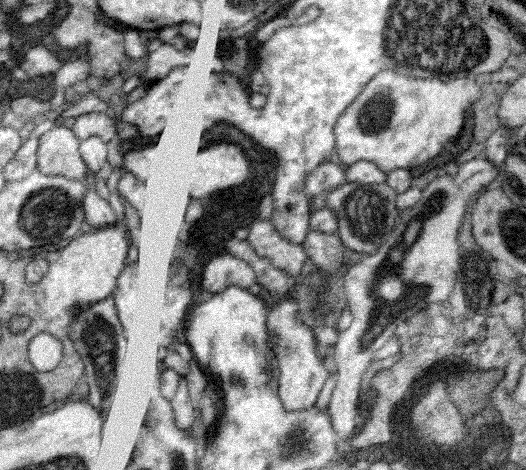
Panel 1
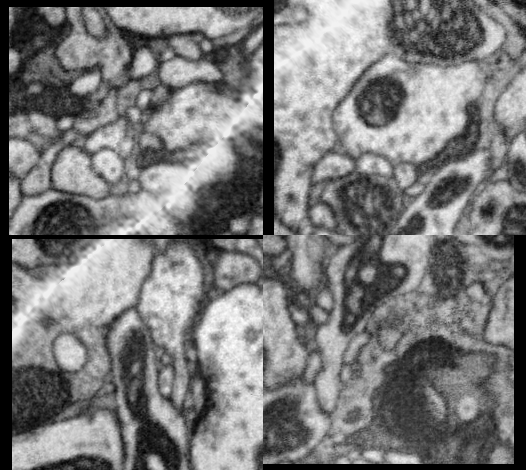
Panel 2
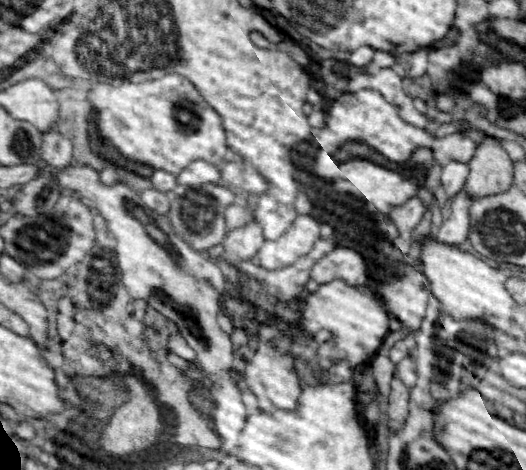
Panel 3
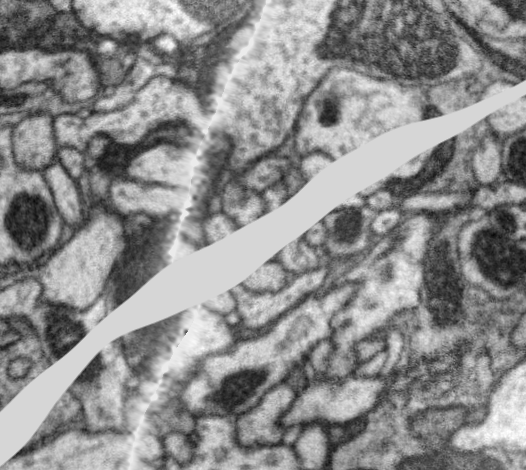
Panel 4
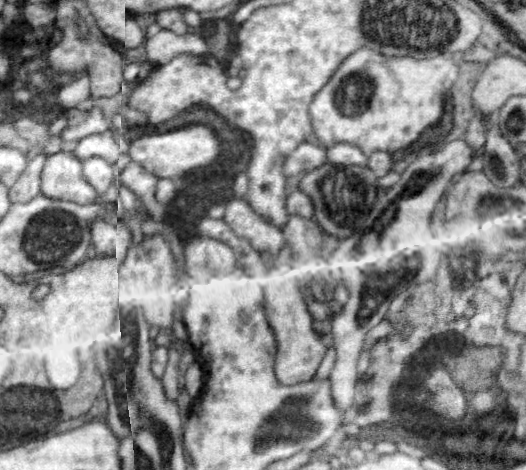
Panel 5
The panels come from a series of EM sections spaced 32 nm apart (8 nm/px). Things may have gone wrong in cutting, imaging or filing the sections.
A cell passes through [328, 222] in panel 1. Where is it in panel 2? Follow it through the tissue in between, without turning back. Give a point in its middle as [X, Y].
[320, 215]

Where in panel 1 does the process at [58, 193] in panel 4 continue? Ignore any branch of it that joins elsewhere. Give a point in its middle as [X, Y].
[99, 214]

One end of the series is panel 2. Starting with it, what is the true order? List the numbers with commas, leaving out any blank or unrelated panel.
2, 5, 1, 3, 4

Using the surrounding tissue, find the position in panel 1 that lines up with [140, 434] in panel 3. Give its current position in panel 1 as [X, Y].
[427, 429]

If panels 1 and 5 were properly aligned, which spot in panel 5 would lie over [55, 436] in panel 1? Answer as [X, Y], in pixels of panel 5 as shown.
[70, 452]

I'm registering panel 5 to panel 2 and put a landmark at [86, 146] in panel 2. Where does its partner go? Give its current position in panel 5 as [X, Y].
[74, 153]

